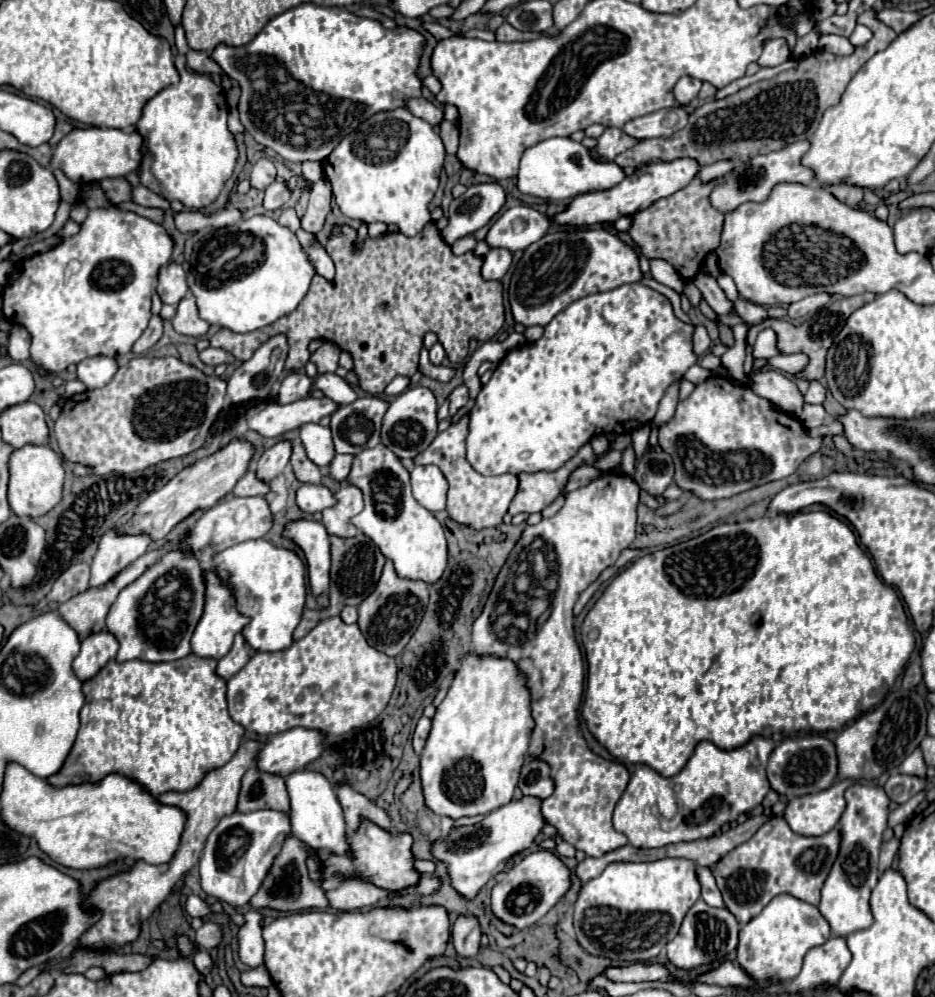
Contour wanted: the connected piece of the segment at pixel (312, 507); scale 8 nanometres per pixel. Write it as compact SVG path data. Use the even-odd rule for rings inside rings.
M305 483L297 491L297 505L305 513L317 513L327 507L335 505L333 493L325 485L315 485L315 483Z

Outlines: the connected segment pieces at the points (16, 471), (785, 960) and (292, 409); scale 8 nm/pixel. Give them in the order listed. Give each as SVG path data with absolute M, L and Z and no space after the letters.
M25 445L21 449L15 449L9 459L9 505L11 511L19 517L41 517L59 499L63 497L63 481L65 481L65 469L61 457L51 447L37 447L37 445Z
M777 895L751 923L741 927L737 963L755 979L791 981L799 975L805 953L811 947L823 945L829 937L831 927L815 905L803 903L793 895Z
M305 397L287 405L265 401L247 413L247 427L261 433L263 437L277 437L309 421L317 423L321 417L331 415L335 409L337 403L327 397Z

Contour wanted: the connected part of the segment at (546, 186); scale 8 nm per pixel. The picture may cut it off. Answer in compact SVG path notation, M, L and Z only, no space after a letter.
M551 137L539 141L537 145L529 147L523 153L519 175L517 175L517 189L525 195L561 201L591 191L607 191L619 185L623 179L625 179L625 171L615 161L595 159L589 147L569 137Z

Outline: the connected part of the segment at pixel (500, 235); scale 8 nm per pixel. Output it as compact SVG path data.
M517 205L497 217L485 235L485 243L491 249L519 251L539 241L551 227L551 219L541 215L529 205Z

